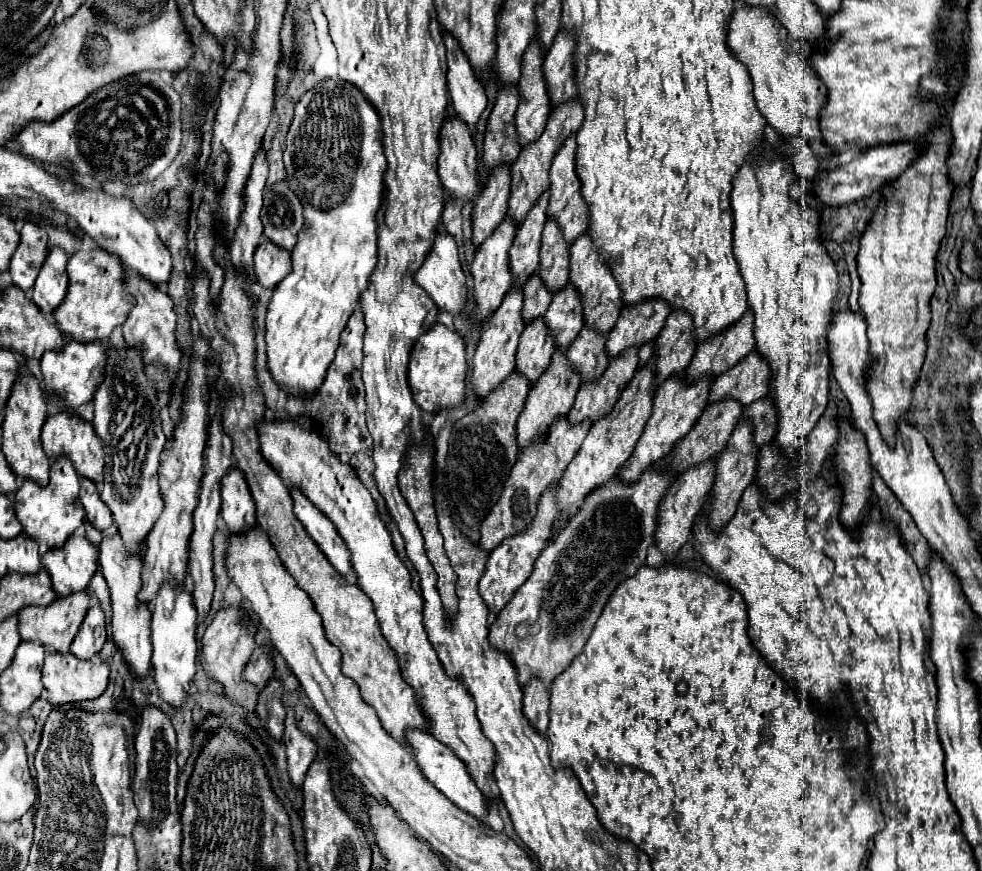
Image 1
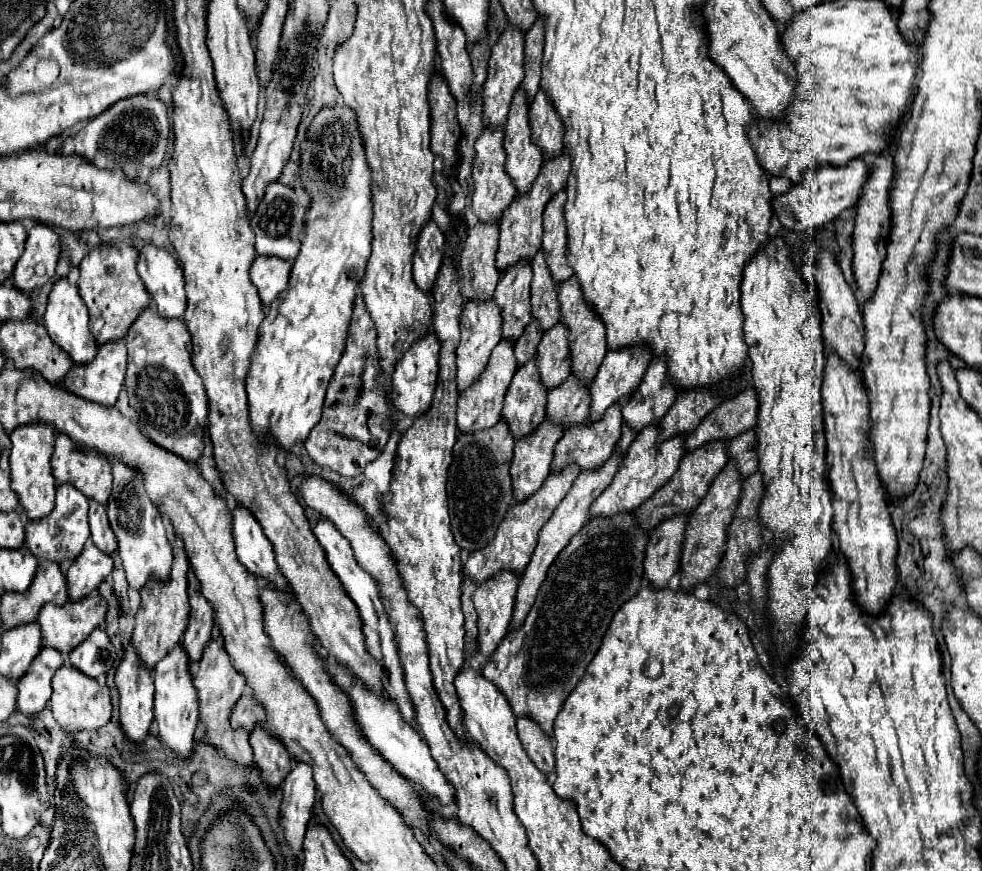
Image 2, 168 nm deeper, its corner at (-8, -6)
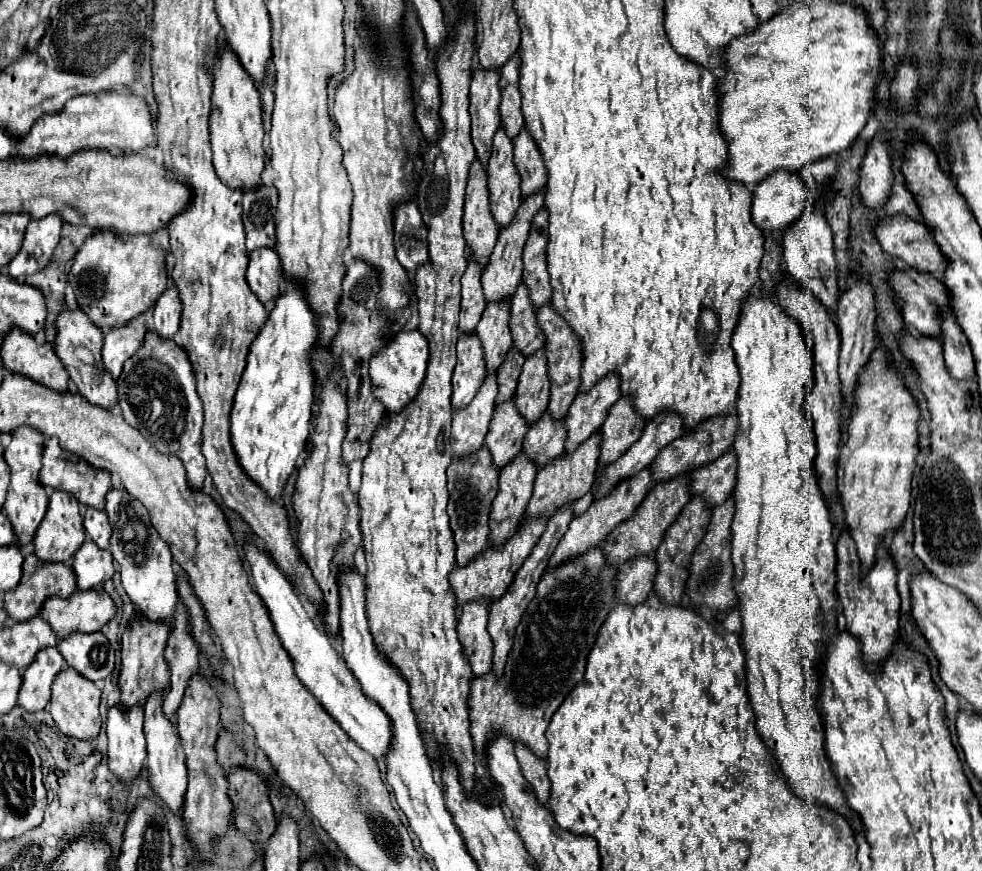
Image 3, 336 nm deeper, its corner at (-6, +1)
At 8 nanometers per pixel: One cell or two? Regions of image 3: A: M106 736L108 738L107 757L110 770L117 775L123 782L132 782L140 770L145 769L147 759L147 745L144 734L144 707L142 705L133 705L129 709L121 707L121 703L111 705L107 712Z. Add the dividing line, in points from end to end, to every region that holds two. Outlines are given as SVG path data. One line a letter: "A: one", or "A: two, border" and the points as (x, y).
A: one

